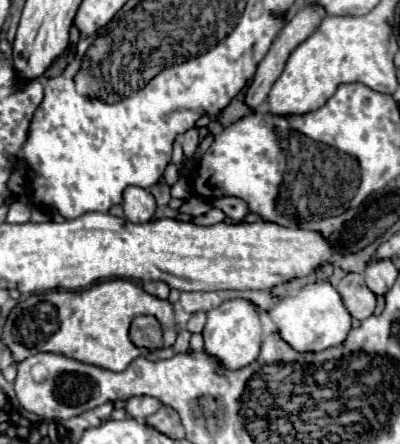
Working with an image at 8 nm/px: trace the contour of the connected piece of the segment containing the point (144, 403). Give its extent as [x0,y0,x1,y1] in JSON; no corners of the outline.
[127,395,163,421]

